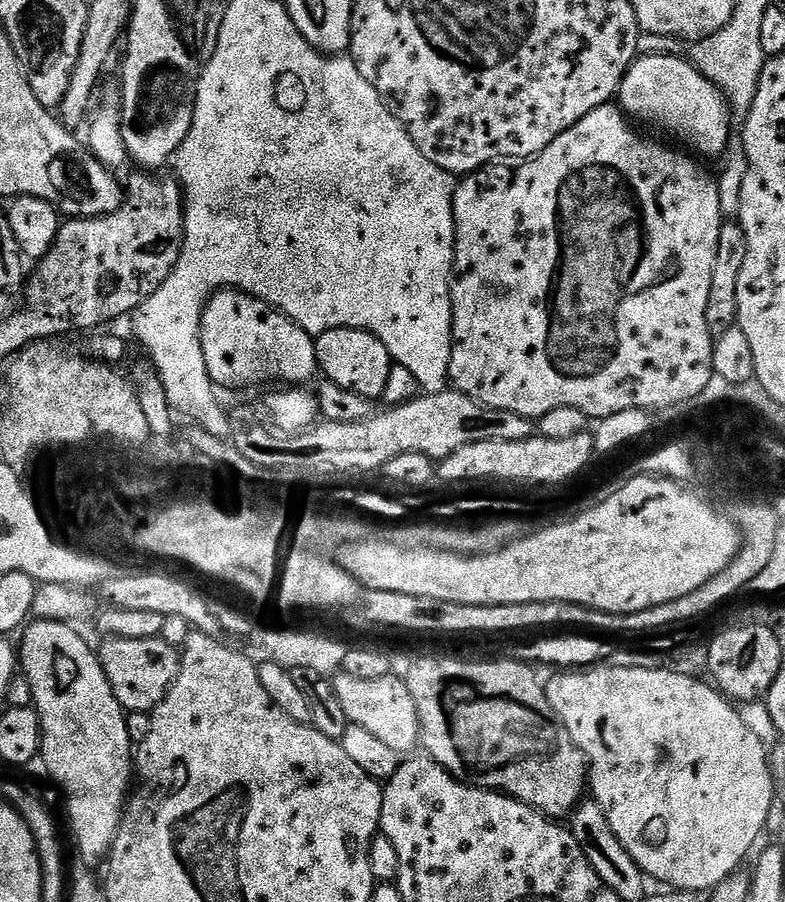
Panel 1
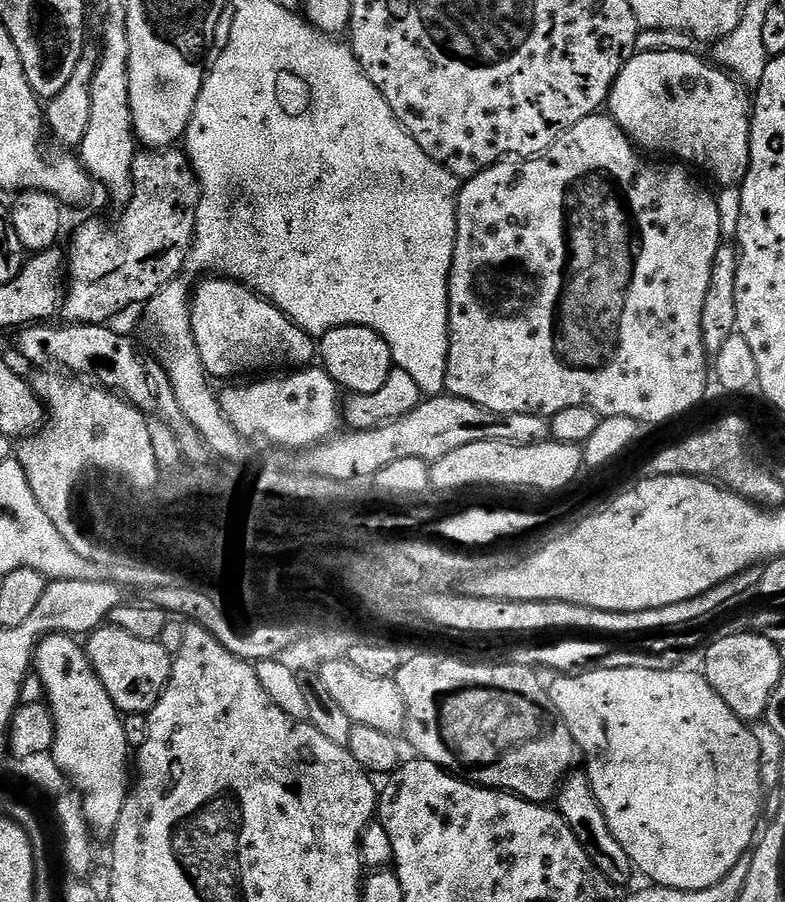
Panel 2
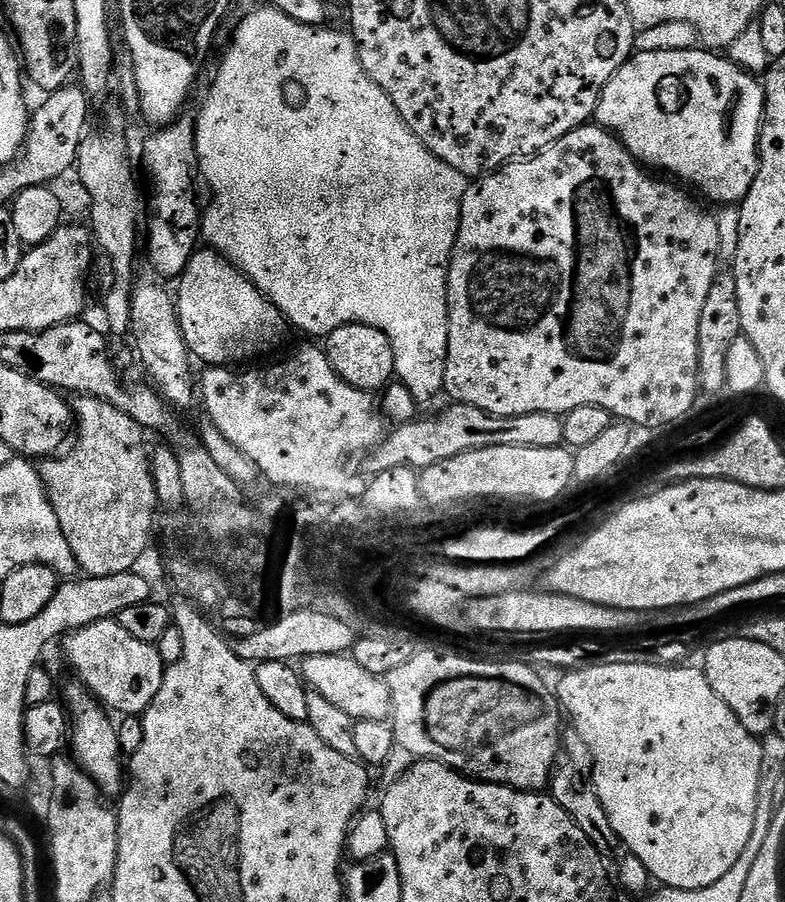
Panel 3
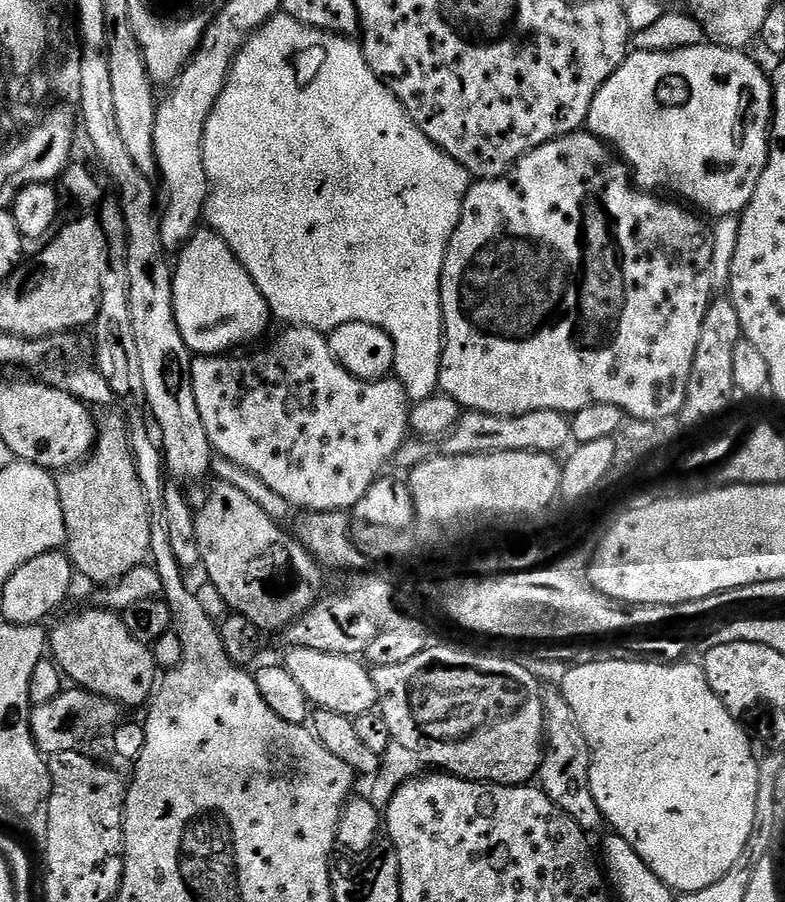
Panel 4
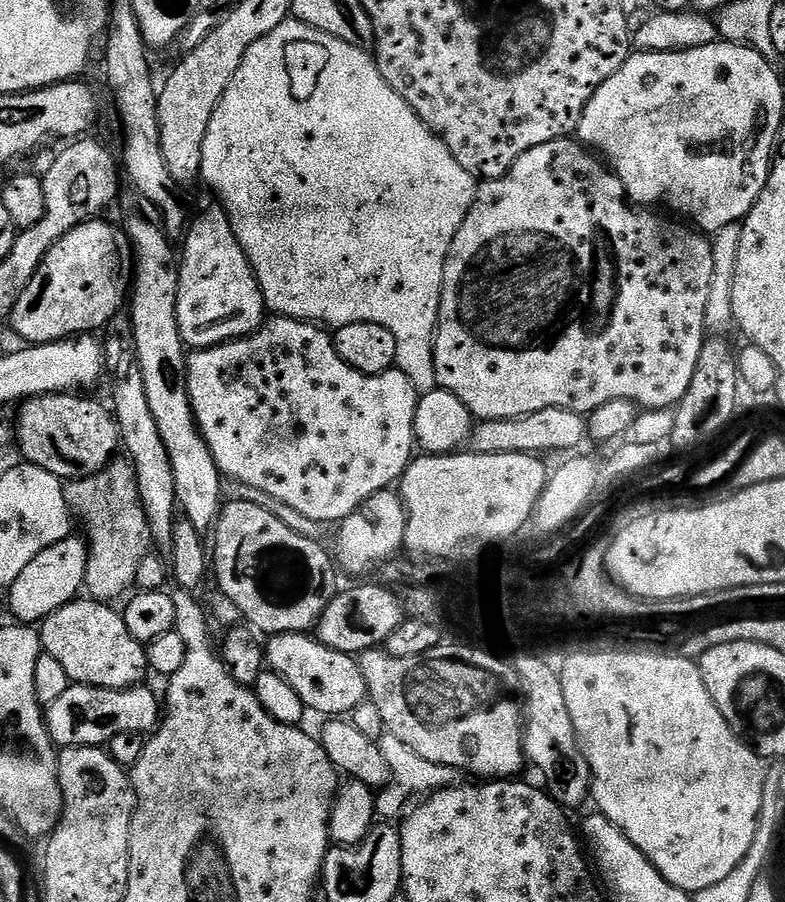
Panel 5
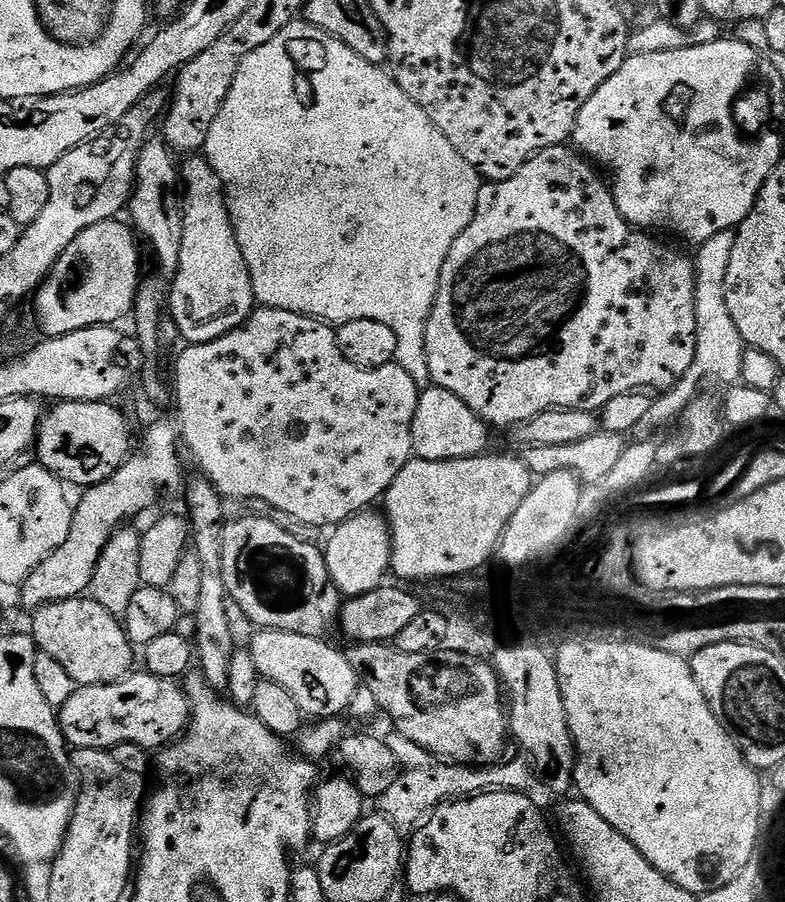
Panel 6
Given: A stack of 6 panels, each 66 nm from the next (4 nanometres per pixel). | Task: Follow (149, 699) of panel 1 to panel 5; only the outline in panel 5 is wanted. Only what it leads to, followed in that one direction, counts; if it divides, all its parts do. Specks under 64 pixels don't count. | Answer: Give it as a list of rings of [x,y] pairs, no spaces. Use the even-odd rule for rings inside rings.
[[[77,598],[71,600],[62,610],[47,616],[39,625],[40,647],[50,658],[63,666],[69,681],[73,684],[89,684],[99,688],[134,688],[145,683],[144,675],[149,675],[150,665],[145,645],[140,644],[126,630],[126,622],[119,611],[116,612],[111,603],[93,600],[91,598]]]

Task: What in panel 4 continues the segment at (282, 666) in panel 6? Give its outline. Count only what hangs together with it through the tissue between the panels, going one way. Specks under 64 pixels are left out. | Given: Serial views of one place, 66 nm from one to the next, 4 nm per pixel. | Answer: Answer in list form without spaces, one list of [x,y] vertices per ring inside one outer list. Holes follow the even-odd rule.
[[[294,648],[287,653],[286,667],[294,674],[298,684],[317,709],[325,712],[337,712],[349,718],[371,713],[377,707],[378,697],[372,681],[371,671],[363,668],[355,656],[322,654],[322,650]]]

